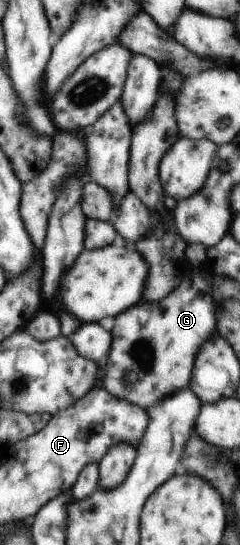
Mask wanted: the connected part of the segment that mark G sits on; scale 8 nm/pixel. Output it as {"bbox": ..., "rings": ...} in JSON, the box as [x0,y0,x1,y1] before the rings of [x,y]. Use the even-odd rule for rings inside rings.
{"bbox":[103,277,215,410],"rings":[[[183,277],[177,289],[163,301],[137,305],[114,319],[103,388],[117,399],[147,410],[161,399],[188,387],[187,379],[191,379],[195,353],[201,343],[215,333],[215,307],[211,307],[209,281],[205,277]]]}

